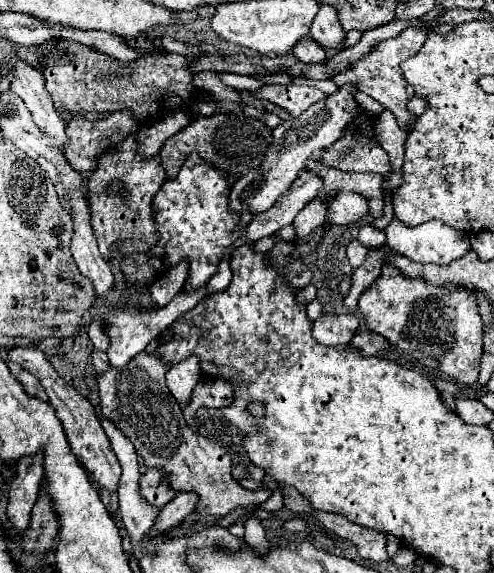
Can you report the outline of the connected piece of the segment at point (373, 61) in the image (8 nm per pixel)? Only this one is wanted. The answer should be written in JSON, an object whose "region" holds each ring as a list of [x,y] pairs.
{"region":[[[408,27],[404,29],[398,37],[394,39],[386,39],[382,43],[378,43],[364,59],[356,61],[350,69],[338,73],[332,81],[336,85],[344,85],[344,83],[356,83],[360,91],[364,91],[366,95],[370,95],[372,99],[376,99],[378,103],[382,103],[384,109],[392,111],[400,129],[402,131],[410,131],[416,125],[416,115],[408,111],[408,101],[410,97],[414,97],[414,89],[412,85],[404,79],[402,71],[400,71],[400,63],[412,55],[416,55],[416,51],[420,51],[422,43],[426,41],[426,29],[424,27]]]}

